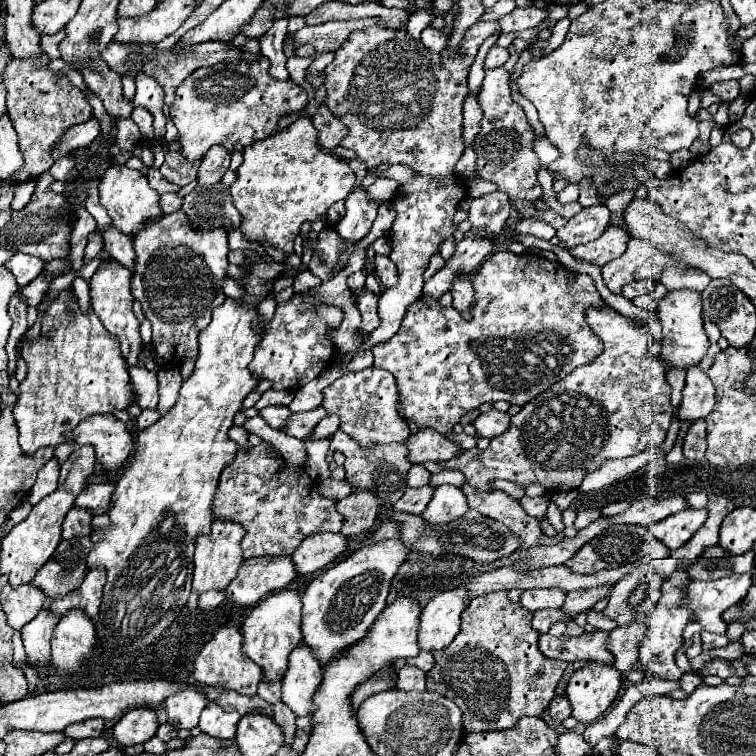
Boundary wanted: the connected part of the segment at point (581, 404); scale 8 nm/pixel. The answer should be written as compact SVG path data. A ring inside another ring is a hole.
M588 309L588 323L592 331L604 341L604 353L592 363L574 369L562 381L554 383L550 389L528 401L524 411L524 421L520 413L512 417L512 425L506 433L494 437L486 451L478 447L464 451L462 457L442 463L448 469L458 469L466 475L466 481L476 489L490 489L492 479L506 479L520 487L530 483L542 483L544 489L552 491L570 491L576 489L582 479L596 471L598 465L606 459L624 459L642 451L652 441L664 441L672 419L672 387L666 381L666 369L658 359L648 354L650 347L650 327L634 327L624 315L614 309Z

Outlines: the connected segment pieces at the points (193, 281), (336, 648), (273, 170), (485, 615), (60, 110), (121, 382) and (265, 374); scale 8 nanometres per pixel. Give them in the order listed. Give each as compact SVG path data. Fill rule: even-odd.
M182 211L162 215L156 221L148 221L134 237L134 275L132 275L132 295L140 301L144 315L152 323L152 349L156 351L165 363L182 365L182 361L198 359L198 335L202 329L208 327L212 309L226 301L222 291L222 283L226 281L228 273L228 237L226 229L212 229L212 231L194 231L188 225L188 217Z
M384 539L362 545L308 585L302 609L302 641L314 649L314 655L322 665L366 635L378 613L386 607L390 583L408 553L410 549L402 539Z
M300 117L300 121L294 121L290 127L250 145L244 153L244 161L236 171L236 181L230 187L232 203L242 213L242 225L240 231L246 237L246 241L256 243L260 247L270 245L288 255L294 253L294 239L300 233L300 225L304 221L318 221L324 219L330 205L336 201L346 199L346 195L352 191L356 175L348 167L348 163L332 157L330 153L322 151L318 145L318 129L312 125L310 117Z
M506 591L480 595L462 615L460 633L454 637L454 641L446 649L432 653L436 665L426 673L428 691L450 697L462 709L462 723L466 733L510 729L524 715L542 719L544 711L548 709L548 701L554 697L554 689L562 679L568 663L542 657L538 649L538 631L532 629L530 617L532 613L522 609L522 605L508 601Z
M12 59L6 67L4 85L8 89L8 117L12 119L12 125L18 133L20 149L24 155L24 167L18 171L18 181L30 181L40 177L54 163L50 149L64 133L64 129L92 119L92 109L82 91L70 85L68 79L62 81L62 85L54 81L54 73L48 71L48 61L46 69L34 69L34 61Z
M62 291L52 301L42 321L40 339L24 343L20 355L28 363L28 373L18 385L14 419L20 429L20 447L24 455L32 455L42 447L74 443L68 431L82 419L98 413L112 415L116 409L126 409L132 401L132 383L126 361L120 355L118 337L108 333L92 311L82 315L70 291ZM68 311L72 311L74 317L70 317Z
M294 293L290 301L276 309L274 319L266 327L266 335L256 347L254 359L250 363L250 373L258 375L272 383L276 391L296 391L310 383L316 375L322 373L326 365L330 365L334 357L334 343L326 335L328 327L338 327L342 321L342 311L336 307L320 305L318 313L314 313L314 303L310 297Z

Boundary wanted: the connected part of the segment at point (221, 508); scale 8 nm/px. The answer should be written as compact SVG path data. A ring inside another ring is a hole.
M270 443L244 451L238 449L236 457L224 467L220 475L218 493L212 501L216 519L240 523L246 529L242 551L246 557L258 555L290 555L308 535L332 531L338 533L344 517L336 511L336 501L322 497L316 481L304 471L290 467L282 455L270 455Z

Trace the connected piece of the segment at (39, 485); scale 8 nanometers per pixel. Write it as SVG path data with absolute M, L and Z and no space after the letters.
M50 459L48 465L38 471L38 479L36 479L32 491L28 493L28 501L30 501L32 505L36 505L42 497L50 495L50 493L56 489L56 483L58 483L58 469L60 469L60 465L58 465L54 459Z

